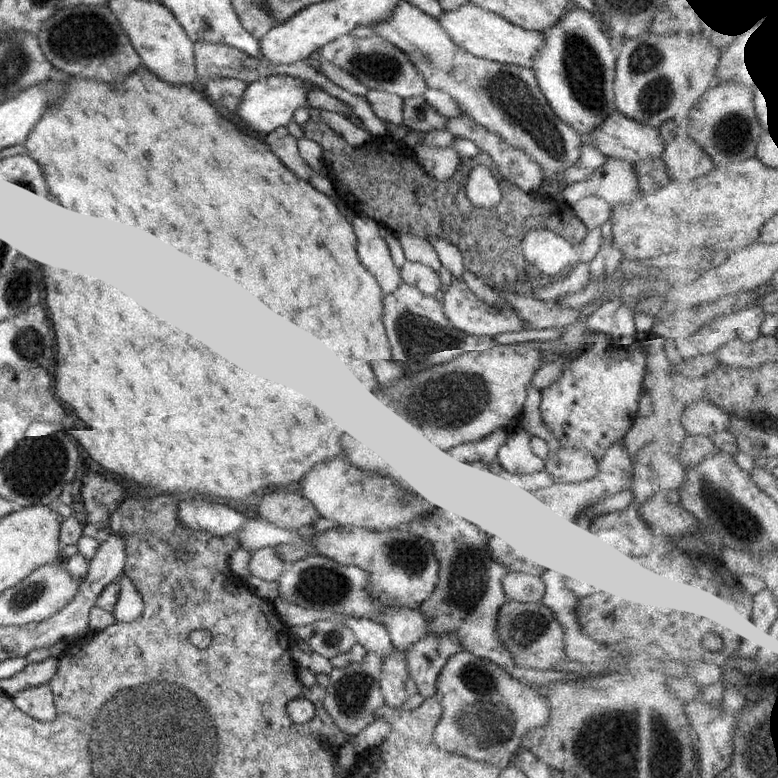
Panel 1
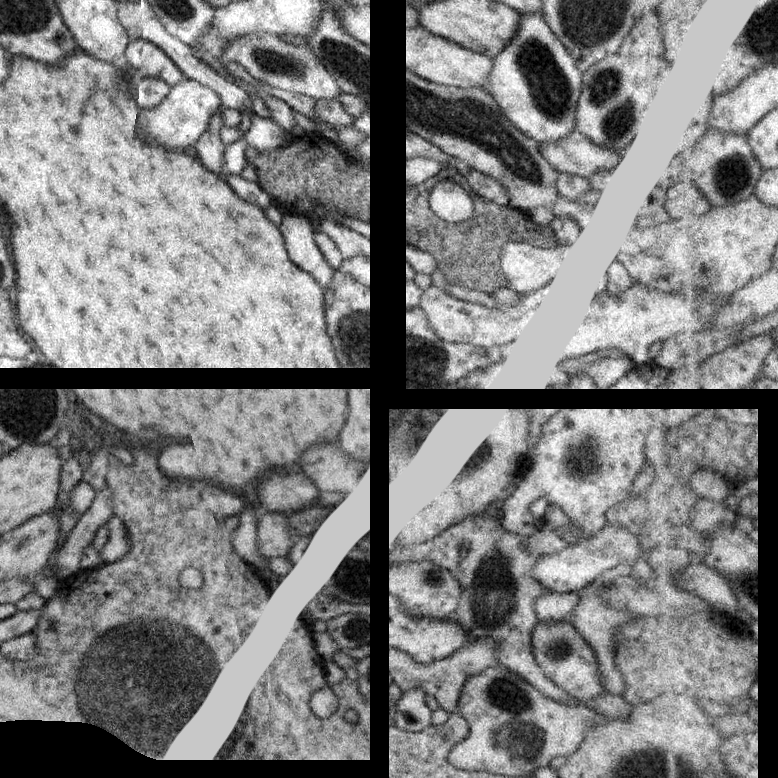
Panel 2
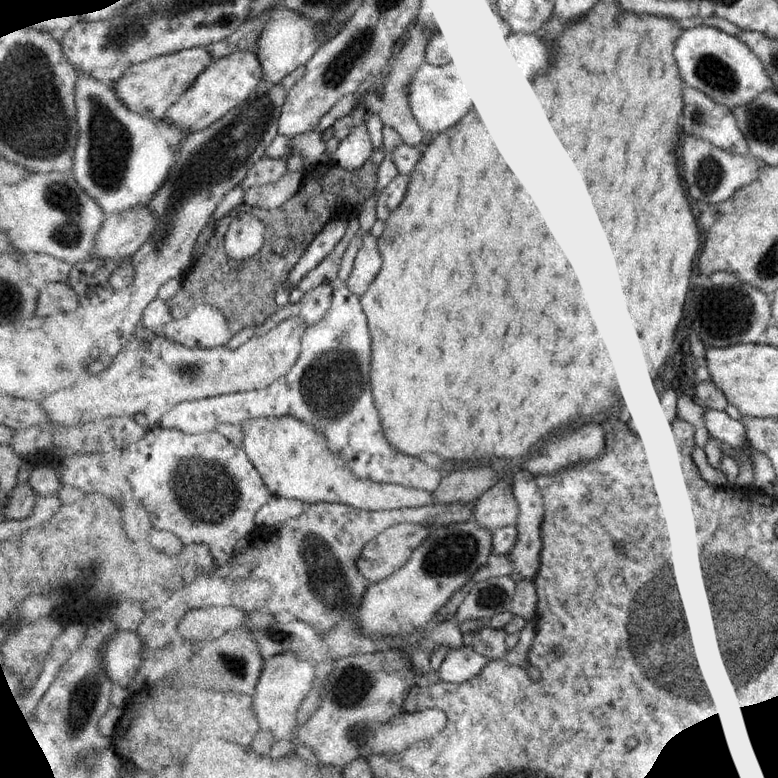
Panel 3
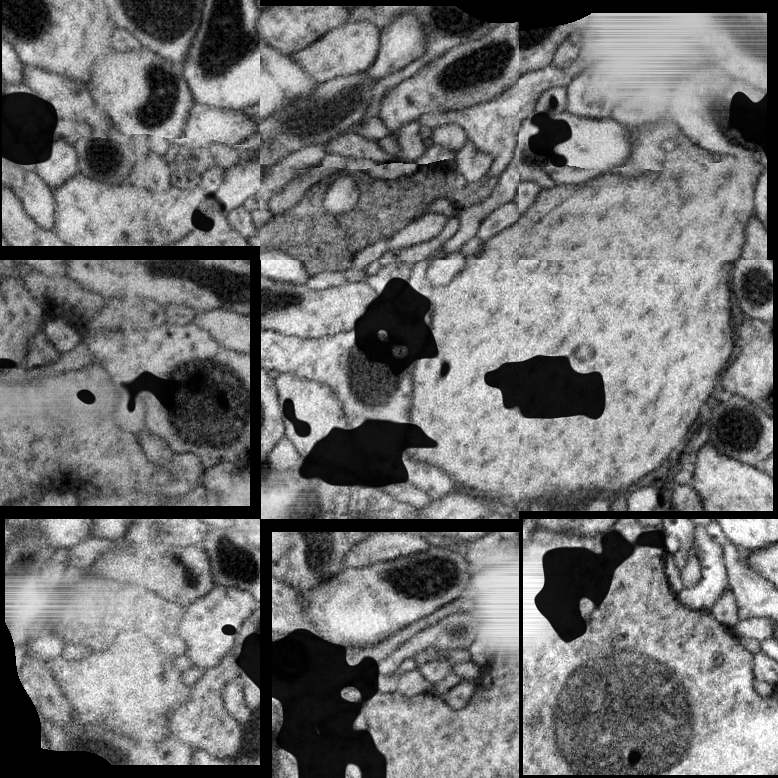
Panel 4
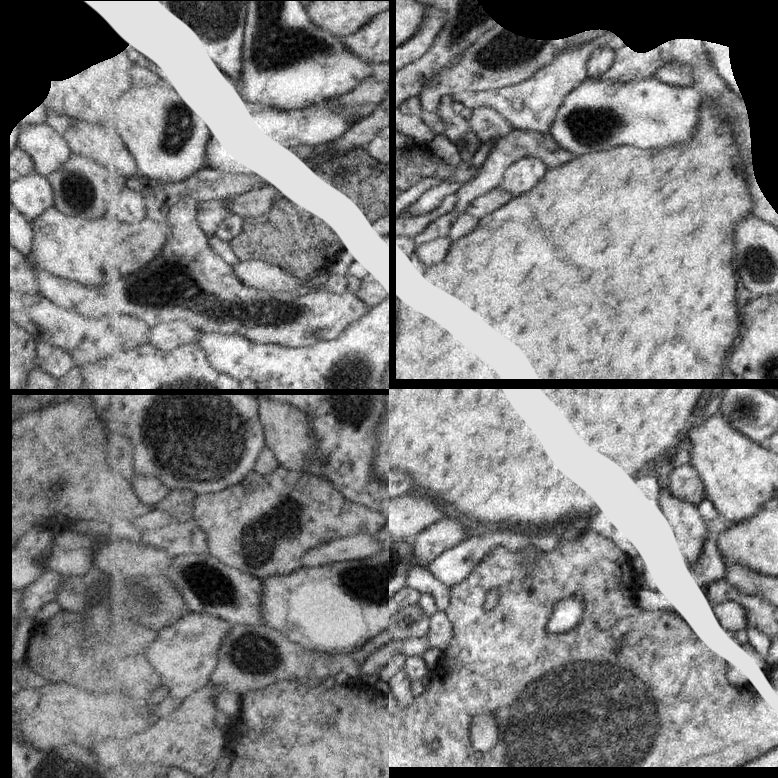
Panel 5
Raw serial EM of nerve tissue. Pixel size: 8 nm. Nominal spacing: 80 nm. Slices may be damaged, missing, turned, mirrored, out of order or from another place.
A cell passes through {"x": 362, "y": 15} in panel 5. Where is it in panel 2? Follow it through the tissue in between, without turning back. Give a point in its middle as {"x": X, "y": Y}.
{"x": 481, "y": 26}

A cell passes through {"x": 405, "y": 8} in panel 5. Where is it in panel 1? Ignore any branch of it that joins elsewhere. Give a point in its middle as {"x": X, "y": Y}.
{"x": 477, "y": 32}

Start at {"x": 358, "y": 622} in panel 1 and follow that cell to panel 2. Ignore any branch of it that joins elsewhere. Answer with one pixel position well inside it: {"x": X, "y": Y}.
{"x": 442, "y": 679}

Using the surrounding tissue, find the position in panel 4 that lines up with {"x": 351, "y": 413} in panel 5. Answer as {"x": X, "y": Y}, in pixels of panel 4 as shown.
{"x": 371, "y": 397}

